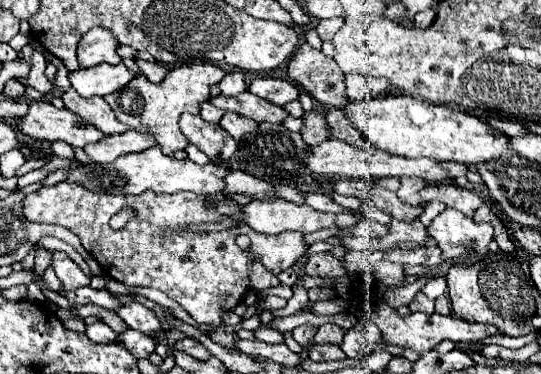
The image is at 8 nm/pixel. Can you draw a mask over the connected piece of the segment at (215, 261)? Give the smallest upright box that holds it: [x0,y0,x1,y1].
[24,182,308,352]

